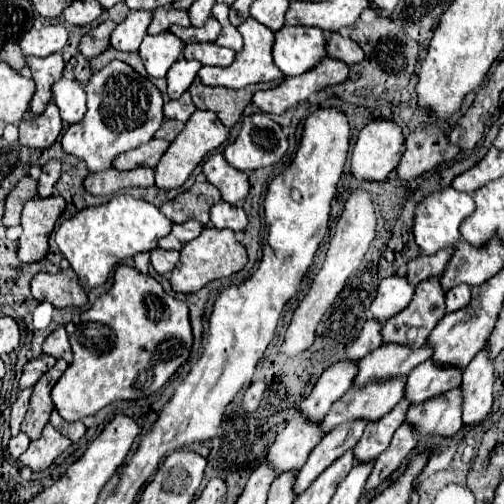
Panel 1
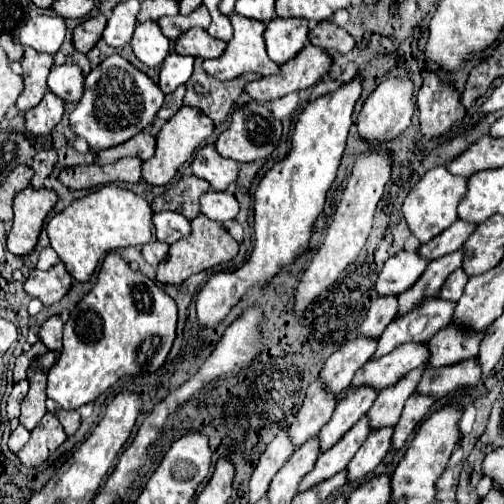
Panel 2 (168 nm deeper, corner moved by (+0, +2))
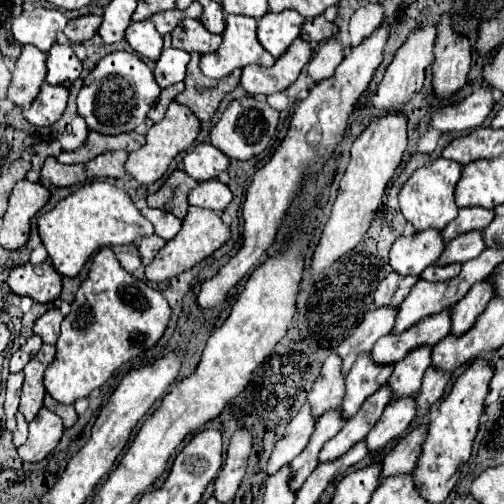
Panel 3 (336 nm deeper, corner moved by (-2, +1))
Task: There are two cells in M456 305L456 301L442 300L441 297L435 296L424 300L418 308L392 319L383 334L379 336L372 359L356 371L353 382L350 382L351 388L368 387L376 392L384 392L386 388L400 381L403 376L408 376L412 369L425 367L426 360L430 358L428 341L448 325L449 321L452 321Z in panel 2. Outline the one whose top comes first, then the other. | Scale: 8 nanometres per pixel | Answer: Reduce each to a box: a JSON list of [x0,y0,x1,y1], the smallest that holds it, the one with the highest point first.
[[372,296,456,359],[351,344,430,392]]

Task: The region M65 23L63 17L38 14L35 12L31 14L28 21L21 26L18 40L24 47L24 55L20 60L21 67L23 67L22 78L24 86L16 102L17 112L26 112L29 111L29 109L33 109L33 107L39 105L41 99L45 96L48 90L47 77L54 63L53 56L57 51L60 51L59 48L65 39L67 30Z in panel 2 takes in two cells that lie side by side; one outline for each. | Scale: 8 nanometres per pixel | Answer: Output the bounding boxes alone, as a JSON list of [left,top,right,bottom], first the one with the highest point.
[[18,14,66,56],[16,47,53,112]]

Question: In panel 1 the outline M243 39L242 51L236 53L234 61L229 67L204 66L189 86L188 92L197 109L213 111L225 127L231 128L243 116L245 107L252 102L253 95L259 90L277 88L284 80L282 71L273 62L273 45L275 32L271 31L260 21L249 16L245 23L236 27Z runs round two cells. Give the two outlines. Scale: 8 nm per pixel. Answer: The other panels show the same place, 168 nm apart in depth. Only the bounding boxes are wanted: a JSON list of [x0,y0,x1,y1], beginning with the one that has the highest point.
[[198,16,284,90],[188,76,284,128]]

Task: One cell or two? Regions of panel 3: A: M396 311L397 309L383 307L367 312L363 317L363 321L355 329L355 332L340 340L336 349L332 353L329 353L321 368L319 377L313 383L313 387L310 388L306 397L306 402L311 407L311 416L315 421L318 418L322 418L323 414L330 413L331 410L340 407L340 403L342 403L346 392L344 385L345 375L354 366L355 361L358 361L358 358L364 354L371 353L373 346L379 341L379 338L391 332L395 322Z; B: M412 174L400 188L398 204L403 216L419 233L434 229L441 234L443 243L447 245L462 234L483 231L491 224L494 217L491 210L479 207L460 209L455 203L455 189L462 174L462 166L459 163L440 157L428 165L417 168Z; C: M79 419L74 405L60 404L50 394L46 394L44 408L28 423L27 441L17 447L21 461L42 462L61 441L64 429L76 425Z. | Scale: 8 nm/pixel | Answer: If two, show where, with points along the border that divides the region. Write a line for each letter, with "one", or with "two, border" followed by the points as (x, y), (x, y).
A: two, border (333, 352), (341, 363), (340, 369), (344, 375)
B: two, border (459, 208), (457, 215), (439, 232)
C: two, border (44, 408), (47, 407), (53, 411), (62, 421), (64, 428)

